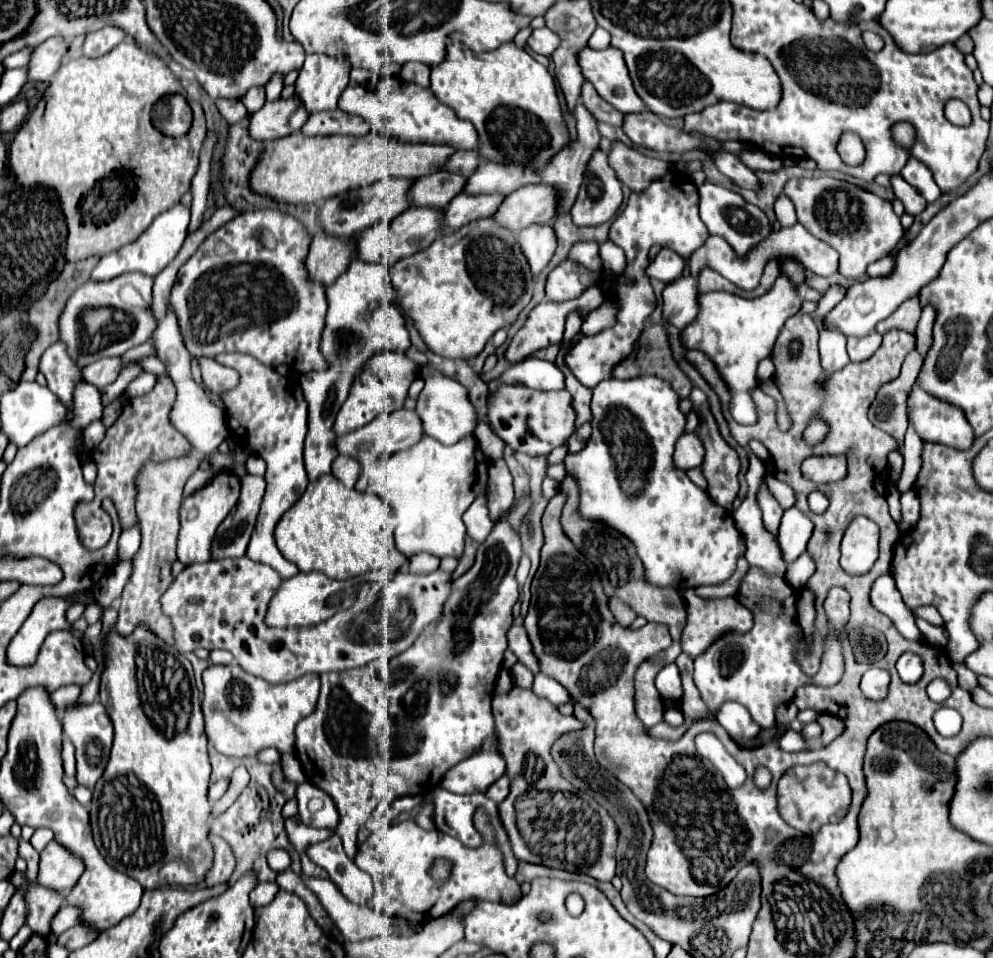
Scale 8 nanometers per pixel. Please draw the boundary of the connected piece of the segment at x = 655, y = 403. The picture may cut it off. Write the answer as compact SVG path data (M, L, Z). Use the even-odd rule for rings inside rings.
M653 375L635 377L635 379L627 379L627 381L607 379L607 381L599 383L599 385L593 389L591 411L593 411L593 419L591 419L593 435L591 435L587 447L585 447L581 453L567 455L567 459L565 459L567 471L573 473L573 475L577 477L577 481L579 481L579 489L581 489L581 511L583 511L583 515L585 515L585 517L591 517L591 519L607 521L607 525L611 525L611 527L623 531L627 537L631 537L631 541L635 541L639 559L643 561L645 577L647 577L647 581L651 581L653 585L659 585L659 587L671 585L671 587L677 587L677 589L695 589L695 587L699 587L699 585L715 585L715 583L719 583L719 581L727 581L727 577L731 577L733 571L735 571L737 557L745 553L743 537L741 537L741 533L735 529L735 523L733 523L733 519L727 515L727 511L725 511L725 509L719 509L719 505L715 505L705 491L701 491L699 487L695 487L695 485L691 483L691 479L687 477L685 471L679 471L679 469L673 467L671 453L673 453L673 449L675 449L677 439L685 433L687 417L685 417L685 413L681 413L681 409L679 409L679 395L673 391L671 383L665 381L665 379L653 377ZM619 445L629 445L629 451L617 449Z

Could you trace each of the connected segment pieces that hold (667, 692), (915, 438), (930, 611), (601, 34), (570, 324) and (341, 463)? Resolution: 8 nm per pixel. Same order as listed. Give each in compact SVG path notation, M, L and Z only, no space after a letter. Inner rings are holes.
M675 663L663 667L663 671L659 671L655 683L657 683L657 689L659 689L659 693L663 695L663 699L669 699L669 701L681 701L683 687L681 687L679 669L677 669Z
M912 424L906 431L904 445L900 453L904 457L904 465L901 477L897 483L897 489L902 494L911 489L921 468L921 453L923 441L915 432Z
M923 607L923 609L915 609L915 615L917 617L923 617L927 623L931 625L937 625L937 627L943 627L943 619L939 615L939 611L935 607Z
M597 27L593 31L591 39L589 39L589 45L591 45L591 49L605 49L605 47L609 47L609 33L605 29Z
M571 311L567 315L567 323L565 323L565 335L563 335L563 341L569 343L581 329L581 323L583 323L583 317L579 315L579 311Z
M339 455L333 463L333 475L345 485L345 487L355 487L359 475L361 475L361 463L353 457Z

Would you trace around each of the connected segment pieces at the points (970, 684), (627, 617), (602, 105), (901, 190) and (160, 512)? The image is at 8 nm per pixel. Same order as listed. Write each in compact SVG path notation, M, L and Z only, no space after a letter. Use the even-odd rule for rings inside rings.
M951 663L951 667L957 671L959 675L959 687L973 691L977 687L977 675L965 667L965 663Z
M613 597L611 599L611 611L615 613L615 619L621 623L621 625L631 625L637 617L637 613L619 597ZM633 617L633 619L631 619Z
M587 81L583 83L581 101L583 101L583 105L587 107L587 111L595 117L597 123L605 121L605 123L615 125L615 127L619 127L619 125L623 123L623 115L621 115L617 109L613 109L611 105L607 105L607 101L603 101L603 99L591 89L591 85L587 85Z
M895 175L895 177L891 179L891 183L893 183L893 193L895 193L895 197L903 201L905 211L907 211L909 215L919 215L919 213L925 209L927 201L923 201L923 197L919 197L919 193L917 193L911 185L907 185L899 175Z
M191 453L191 457L183 457L179 461L153 463L141 469L137 477L137 517L141 523L141 547L133 557L133 575L123 589L121 605L119 605L119 621L117 633L127 637L137 627L147 627L159 639L175 647L173 639L173 623L161 609L161 595L173 583L171 565L177 561L177 535L179 535L179 507L183 501L183 485L199 467L199 455Z

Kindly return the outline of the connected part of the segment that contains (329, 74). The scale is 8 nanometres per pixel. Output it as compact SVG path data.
M311 53L301 67L295 95L307 105L309 113L335 109L349 83L349 73L351 63L345 57Z

